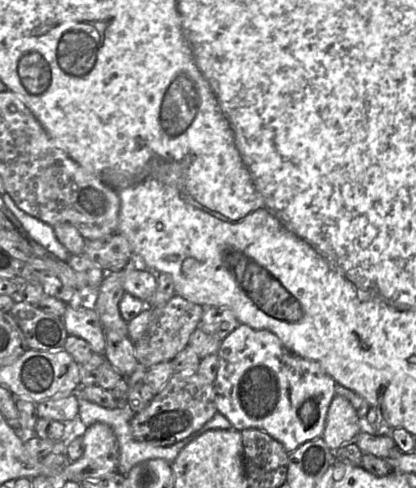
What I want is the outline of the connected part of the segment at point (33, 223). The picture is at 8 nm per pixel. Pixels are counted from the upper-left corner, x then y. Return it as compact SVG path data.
M7 192L2 195L2 199L31 239L58 259L67 262L70 253L56 238L53 227L21 210Z

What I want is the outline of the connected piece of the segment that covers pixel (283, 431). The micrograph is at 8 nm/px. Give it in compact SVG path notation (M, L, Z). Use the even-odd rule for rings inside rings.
M239 324L222 340L217 354L219 369L214 381L216 407L218 412L231 422L234 429L263 430L279 441L288 453L323 435L329 406L336 395L336 381L317 362L291 352L271 331L254 330L244 324ZM308 399L315 400L319 408L319 417L313 426L306 426L299 417L299 408Z

